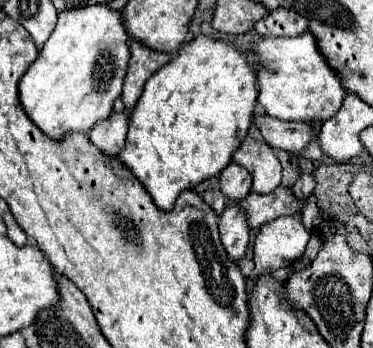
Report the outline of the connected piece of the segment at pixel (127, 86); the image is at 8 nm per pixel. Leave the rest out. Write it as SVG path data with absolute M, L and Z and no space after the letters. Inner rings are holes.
M130 40L130 52L132 52L132 58L130 58L128 74L124 78L124 92L122 92L122 100L124 100L124 106L128 112L138 102L146 80L158 68L162 68L166 62L170 62L170 54L156 52L138 40Z

